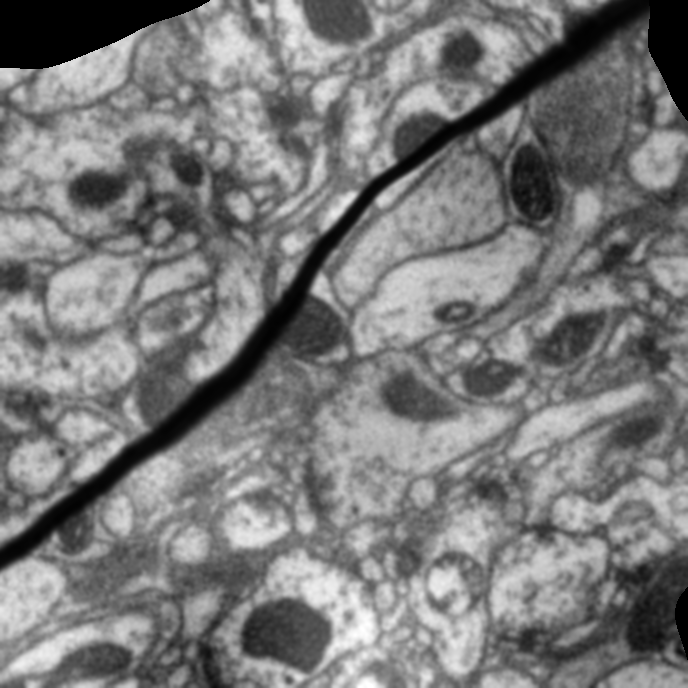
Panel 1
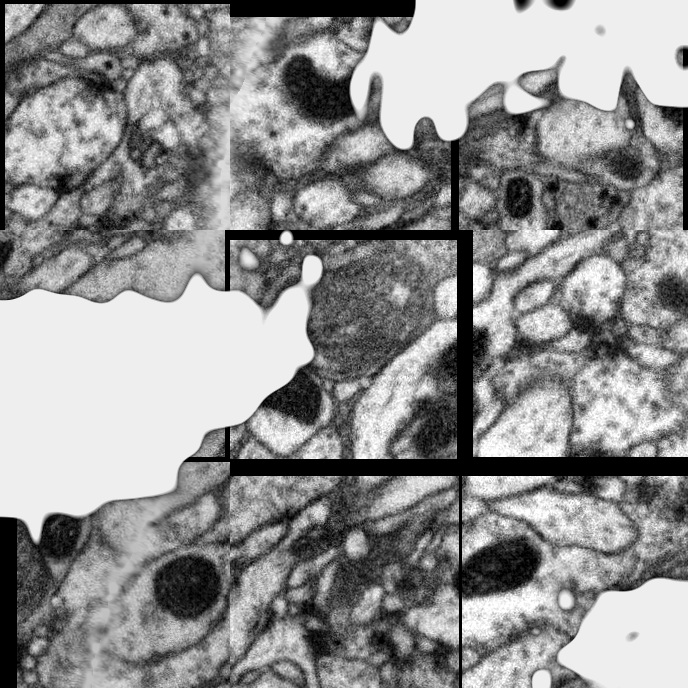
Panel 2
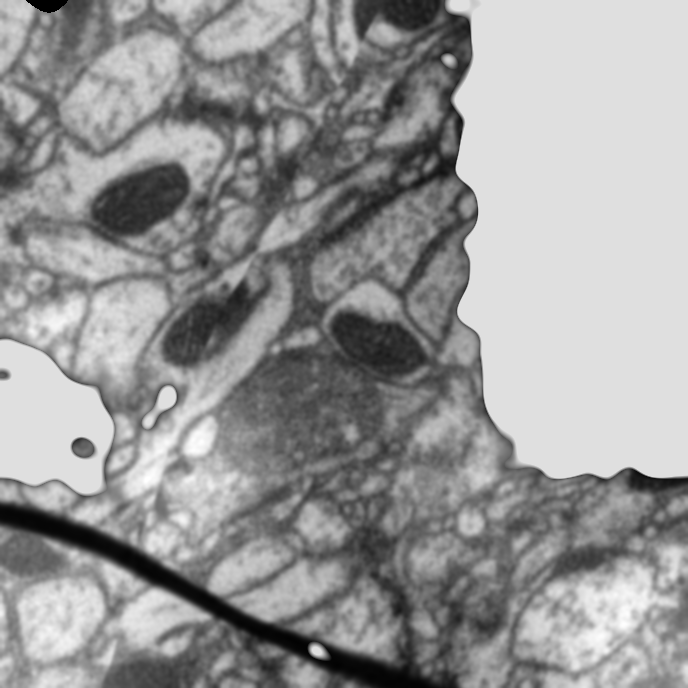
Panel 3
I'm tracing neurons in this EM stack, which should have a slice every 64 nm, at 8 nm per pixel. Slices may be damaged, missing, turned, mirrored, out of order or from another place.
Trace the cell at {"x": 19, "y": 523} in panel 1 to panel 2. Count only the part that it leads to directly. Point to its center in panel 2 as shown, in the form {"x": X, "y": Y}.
{"x": 445, "y": 355}

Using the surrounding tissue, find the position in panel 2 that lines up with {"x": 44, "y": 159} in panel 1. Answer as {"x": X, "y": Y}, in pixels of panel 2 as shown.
{"x": 552, "y": 600}

